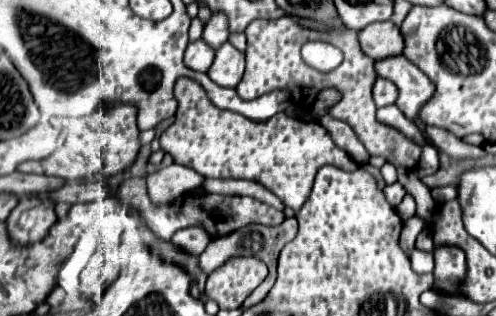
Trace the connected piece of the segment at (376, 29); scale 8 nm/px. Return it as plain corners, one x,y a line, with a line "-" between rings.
390,20
374,22
366,28
362,28
358,32
358,42
362,46
362,52
366,52
374,60
396,56
396,54
402,54
402,50
404,50
402,32

